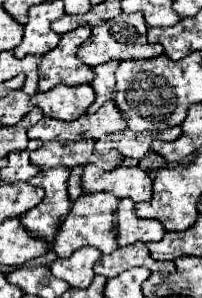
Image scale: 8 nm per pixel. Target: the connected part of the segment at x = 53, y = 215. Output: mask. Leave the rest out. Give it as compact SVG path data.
M55 166L49 170L41 170L33 180L29 180L45 190L43 202L21 216L21 222L27 228L27 232L31 232L31 236L41 236L47 242L53 242L55 232L63 222L63 216L67 216L71 208L71 200L67 196L69 172L69 168Z

